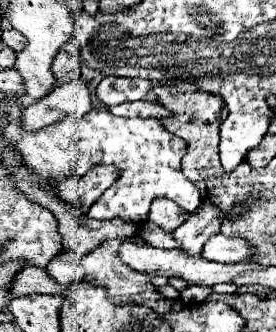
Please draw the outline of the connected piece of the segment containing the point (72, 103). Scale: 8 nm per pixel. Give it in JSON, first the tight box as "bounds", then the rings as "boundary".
{"bounds":[22,80,92,132],"boundary":[[[68,80],[56,86],[48,96],[28,106],[22,114],[22,128],[26,132],[38,132],[48,124],[62,120],[68,114],[84,116],[92,108],[88,82]]]}

